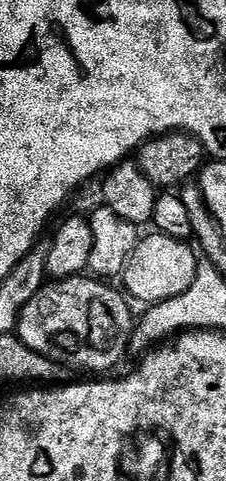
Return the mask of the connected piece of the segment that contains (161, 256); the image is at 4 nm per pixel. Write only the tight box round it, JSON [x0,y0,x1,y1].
[121,233,201,305]

